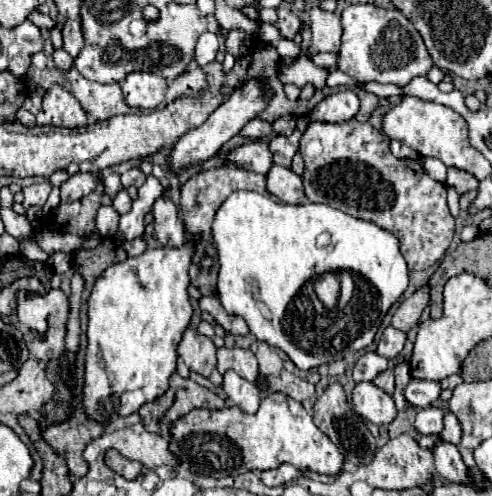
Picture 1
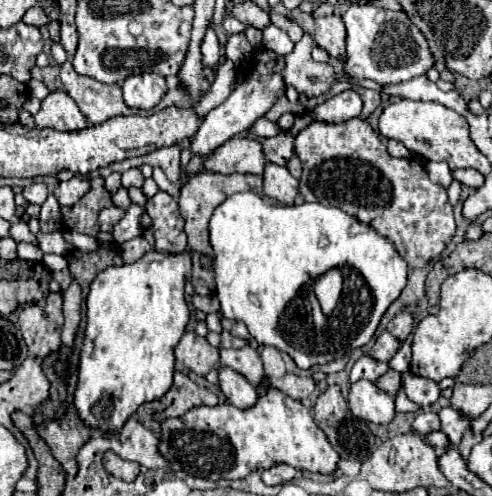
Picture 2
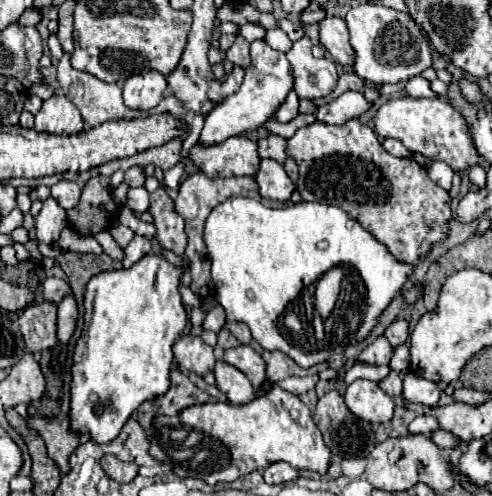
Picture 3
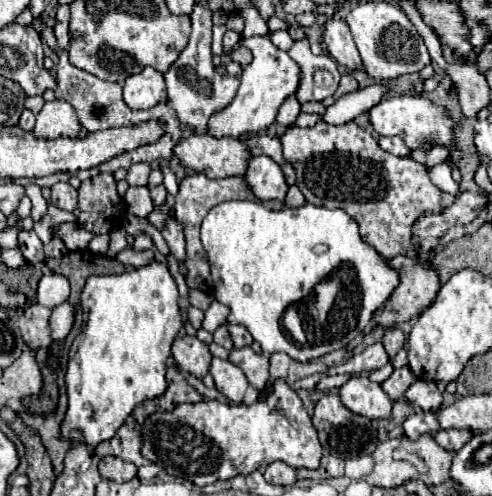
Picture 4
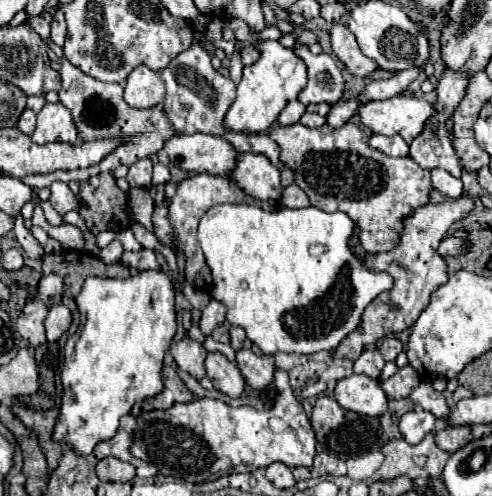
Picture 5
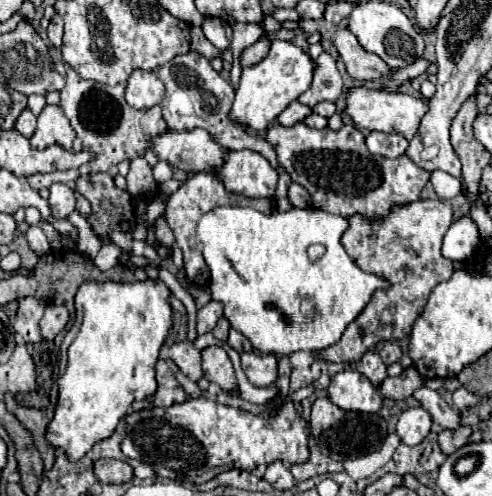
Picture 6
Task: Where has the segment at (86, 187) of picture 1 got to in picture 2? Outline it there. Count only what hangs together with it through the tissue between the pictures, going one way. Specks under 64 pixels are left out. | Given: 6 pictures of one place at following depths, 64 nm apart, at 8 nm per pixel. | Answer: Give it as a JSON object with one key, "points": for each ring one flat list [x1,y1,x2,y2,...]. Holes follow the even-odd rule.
{"points":[[74,176,70,178,68,182,60,182,58,188,54,190,60,206,72,206,76,204,86,192,90,190,90,182,86,178,80,178,80,176]]}

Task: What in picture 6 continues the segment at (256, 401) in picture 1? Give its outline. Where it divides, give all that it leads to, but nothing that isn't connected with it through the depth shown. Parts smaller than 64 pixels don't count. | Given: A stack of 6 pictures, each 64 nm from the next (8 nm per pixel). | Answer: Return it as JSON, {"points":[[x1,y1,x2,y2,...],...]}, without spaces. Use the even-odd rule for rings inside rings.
{"points":[[210,346,202,350,202,368,204,368,204,376,210,382,218,384,222,390,226,392,238,390,238,380,236,380,232,362,222,348]]}

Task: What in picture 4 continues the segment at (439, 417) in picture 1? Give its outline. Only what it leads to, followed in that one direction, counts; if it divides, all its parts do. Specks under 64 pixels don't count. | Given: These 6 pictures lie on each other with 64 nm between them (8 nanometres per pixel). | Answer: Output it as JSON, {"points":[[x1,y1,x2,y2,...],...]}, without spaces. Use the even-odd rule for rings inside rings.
{"points":[[416,412,404,422,404,432,410,440,416,440,422,434,436,434,440,430,438,420,434,414,428,412]]}

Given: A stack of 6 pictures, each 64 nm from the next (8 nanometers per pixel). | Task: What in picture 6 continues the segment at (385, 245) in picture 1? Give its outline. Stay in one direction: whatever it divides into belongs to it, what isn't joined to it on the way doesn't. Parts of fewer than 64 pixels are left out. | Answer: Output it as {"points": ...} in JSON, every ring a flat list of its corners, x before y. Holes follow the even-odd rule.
{"points":[[218,206,218,208,206,212,206,214,200,218,200,222,198,222,196,238,198,238,198,240,202,242,202,246,204,246,202,254,204,254,204,260,206,260,208,268,210,268,210,290,212,290,212,300,218,300,218,302,224,304,224,316,228,318,228,322,232,324,232,328,236,328,238,332,242,332,242,334,252,342,252,346,258,348,260,352,266,352,266,354,282,354,282,356,286,356,286,354,292,354,292,352,298,352,298,350,318,352,318,350,330,348,332,344,336,344,336,342,342,338,346,326,348,326,350,322,354,322,356,316,364,310,364,306,370,302,372,294,374,294,378,288,386,288,386,286,388,286,388,280,386,280,386,278,382,278,382,276,372,276,372,274,364,274,364,272,356,266,356,262,346,254,346,250,344,250,344,246,342,246,342,242,340,242,340,240,342,240,342,234,344,234,346,230,348,230,348,218,344,218,344,216,332,216,332,214,320,212,320,210,316,210,316,208,292,208,292,210,288,210,288,212,262,214,262,212,254,210,254,208,244,208,244,206],[310,244,324,244,324,246,326,246,324,256,318,258,316,262,312,262,312,260,308,258,308,254,306,254,306,250,308,250],[306,282,312,282,312,290,308,292,308,298,306,298],[320,282,330,282,330,284,326,284,328,288,326,288,322,294,318,292]]}

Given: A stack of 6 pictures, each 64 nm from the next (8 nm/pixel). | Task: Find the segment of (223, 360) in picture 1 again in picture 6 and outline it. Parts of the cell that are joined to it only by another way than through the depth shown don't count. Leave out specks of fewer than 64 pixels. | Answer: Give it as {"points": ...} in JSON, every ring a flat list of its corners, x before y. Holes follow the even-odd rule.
{"points":[[242,352,242,370,248,376,248,380,256,386,270,386,276,382,276,356,274,354,254,354,254,352]]}

